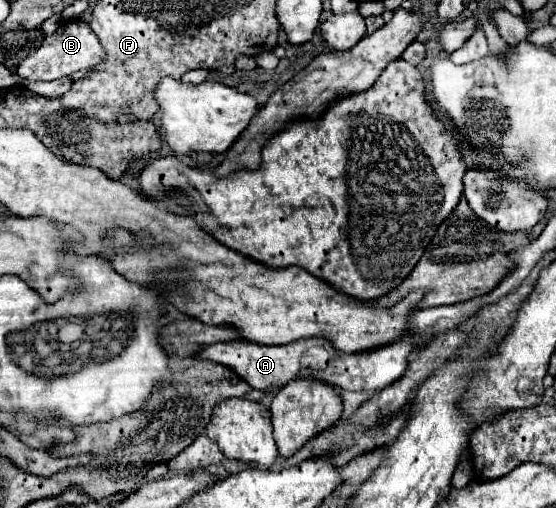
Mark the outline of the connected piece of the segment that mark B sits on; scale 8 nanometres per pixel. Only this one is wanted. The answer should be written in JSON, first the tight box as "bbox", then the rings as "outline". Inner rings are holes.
{"bbox":[18,19,106,81],"outline":[[[70,19],[68,23],[62,23],[52,35],[44,37],[40,51],[32,53],[22,65],[18,67],[18,75],[22,79],[32,79],[32,81],[54,81],[64,75],[72,75],[76,71],[88,71],[102,63],[106,57],[104,47],[100,45],[96,33],[90,29],[86,21],[80,19]]]}

